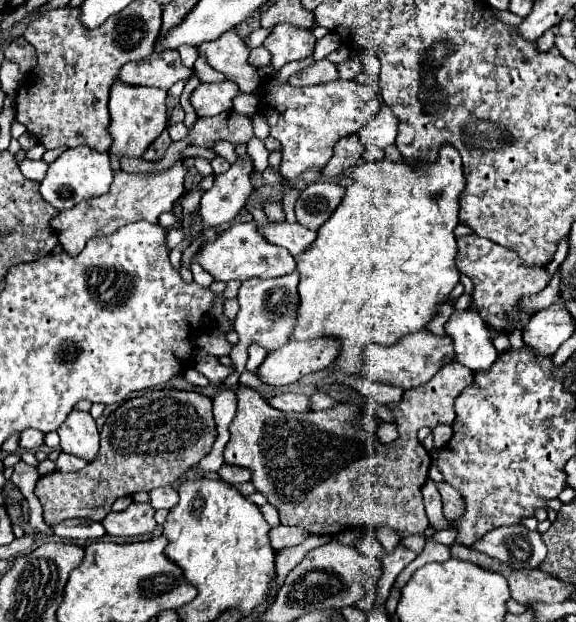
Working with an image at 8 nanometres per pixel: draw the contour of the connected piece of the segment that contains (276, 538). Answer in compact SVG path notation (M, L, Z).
M277 525L277 527L271 527L269 531L269 539L271 539L271 547L275 551L279 549L285 549L285 547L293 547L293 545L299 545L305 541L309 533L301 527L285 527L285 525Z

